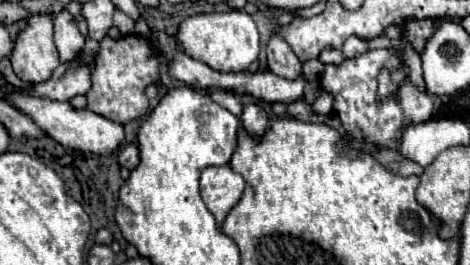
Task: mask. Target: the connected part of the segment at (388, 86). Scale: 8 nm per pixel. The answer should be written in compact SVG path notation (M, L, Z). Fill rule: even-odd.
M404 66L402 70L394 72L394 74L390 74L390 72L382 72L382 74L378 76L378 98L388 98L390 94L394 94L398 82L404 80L406 74L408 74L408 68L406 68L406 66Z

